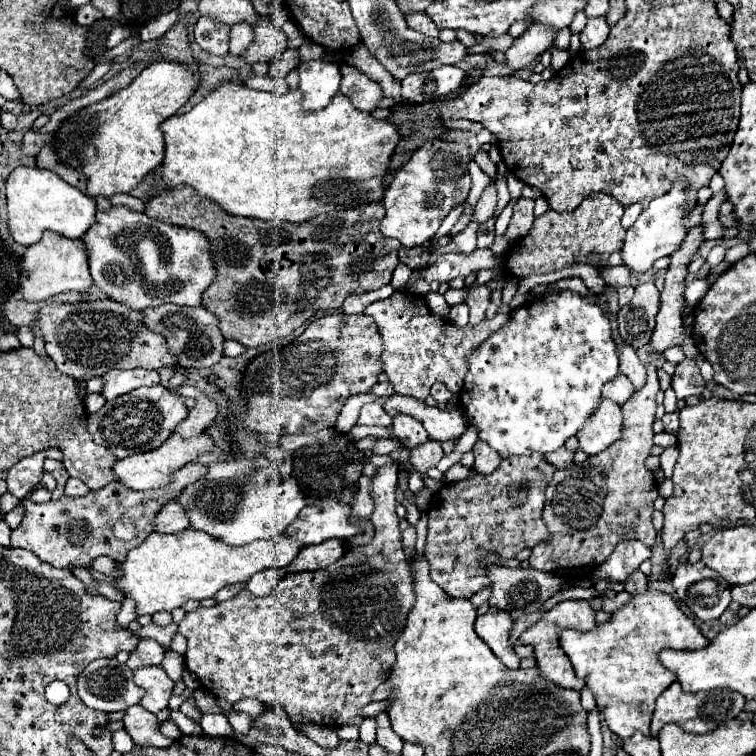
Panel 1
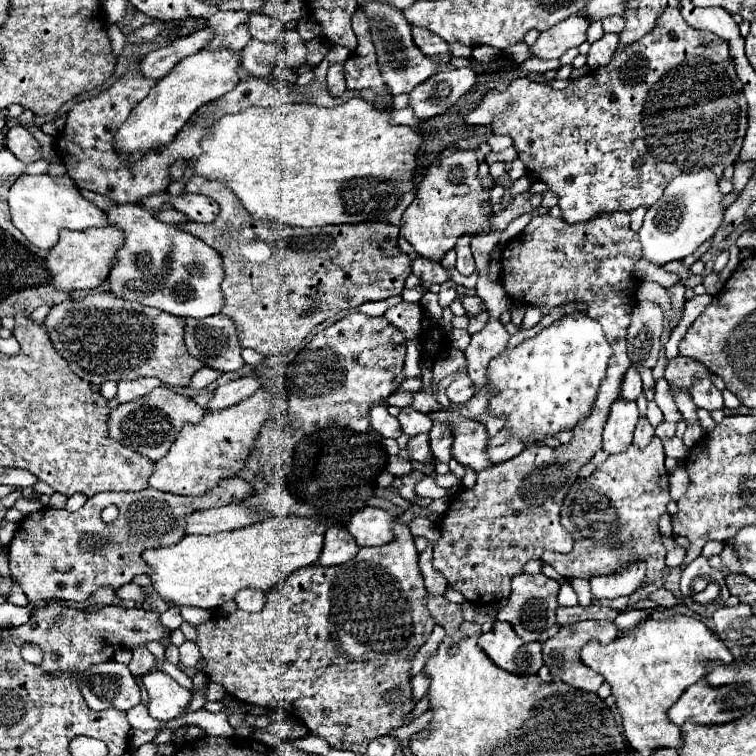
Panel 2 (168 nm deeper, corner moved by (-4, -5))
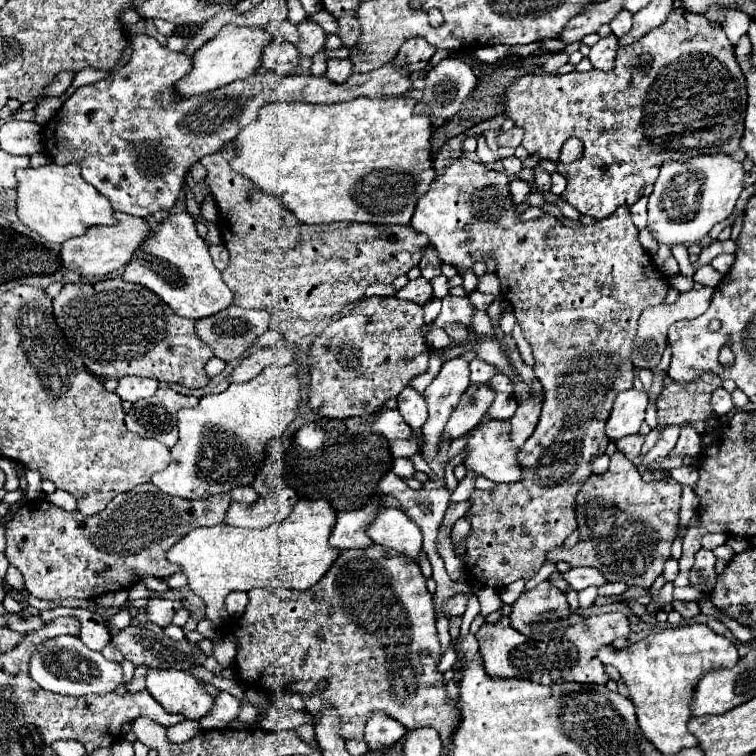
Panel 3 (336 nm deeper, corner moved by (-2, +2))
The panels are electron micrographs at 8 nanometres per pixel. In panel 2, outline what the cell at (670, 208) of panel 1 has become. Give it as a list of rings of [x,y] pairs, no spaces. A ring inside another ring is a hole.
[[[707,169],[675,177],[667,185],[661,199],[645,213],[645,221],[637,233],[643,249],[641,259],[655,265],[665,265],[691,255],[701,243],[705,243],[723,219],[723,195],[719,193],[717,183],[719,179]]]

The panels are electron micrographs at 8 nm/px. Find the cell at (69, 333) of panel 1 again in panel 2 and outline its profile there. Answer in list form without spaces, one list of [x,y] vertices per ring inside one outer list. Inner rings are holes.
[[[89,293],[85,299],[59,303],[51,307],[43,325],[55,351],[63,355],[77,377],[91,385],[157,377],[165,385],[187,387],[193,373],[203,367],[203,363],[191,357],[185,349],[183,319],[167,315],[155,307],[119,299],[113,293]]]

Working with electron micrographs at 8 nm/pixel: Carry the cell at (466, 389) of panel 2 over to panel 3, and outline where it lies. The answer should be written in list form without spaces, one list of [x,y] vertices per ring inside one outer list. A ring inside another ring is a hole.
[[[475,358],[469,366],[471,366],[471,382],[489,382],[495,374],[499,374],[497,366],[487,364],[485,360],[479,358]]]

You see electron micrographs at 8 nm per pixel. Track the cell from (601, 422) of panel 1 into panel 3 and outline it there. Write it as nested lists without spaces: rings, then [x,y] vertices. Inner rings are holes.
[[[631,388],[631,390],[617,394],[611,416],[607,420],[607,428],[605,428],[607,436],[613,442],[617,442],[623,436],[637,434],[645,420],[647,404],[649,404],[647,392],[639,392],[639,390]]]

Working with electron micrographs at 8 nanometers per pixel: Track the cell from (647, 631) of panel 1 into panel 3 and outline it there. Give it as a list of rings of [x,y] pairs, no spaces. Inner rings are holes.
[[[693,624],[693,626],[677,626],[677,628],[653,632],[645,640],[635,642],[623,650],[615,650],[613,646],[605,646],[599,650],[599,660],[605,666],[611,664],[619,670],[623,682],[629,688],[629,698],[635,702],[639,726],[641,726],[645,738],[649,742],[653,742],[657,746],[657,750],[661,750],[663,754],[675,754],[677,750],[699,746],[697,738],[687,730],[687,722],[693,716],[691,714],[691,698],[693,698],[699,678],[715,668],[733,668],[739,660],[739,654],[737,654],[735,644],[731,640],[727,640],[725,636],[715,634],[705,624]]]

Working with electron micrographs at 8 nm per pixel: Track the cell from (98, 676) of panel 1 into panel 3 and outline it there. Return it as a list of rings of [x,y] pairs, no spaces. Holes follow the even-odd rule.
[[[57,636],[45,640],[37,650],[31,654],[29,662],[29,676],[43,688],[55,694],[67,696],[89,696],[89,694],[109,694],[123,680],[121,664],[109,662],[103,658],[101,652],[87,648],[77,636]]]

